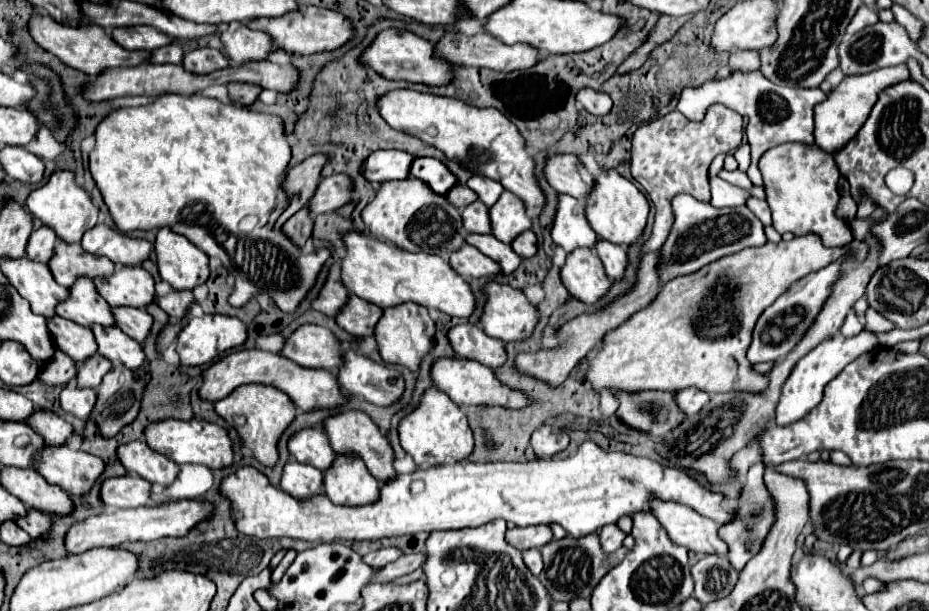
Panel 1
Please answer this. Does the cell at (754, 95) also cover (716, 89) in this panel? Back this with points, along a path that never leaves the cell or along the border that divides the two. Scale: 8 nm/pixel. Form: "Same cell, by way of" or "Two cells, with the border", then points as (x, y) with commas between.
Same cell, by way of (735, 89)

